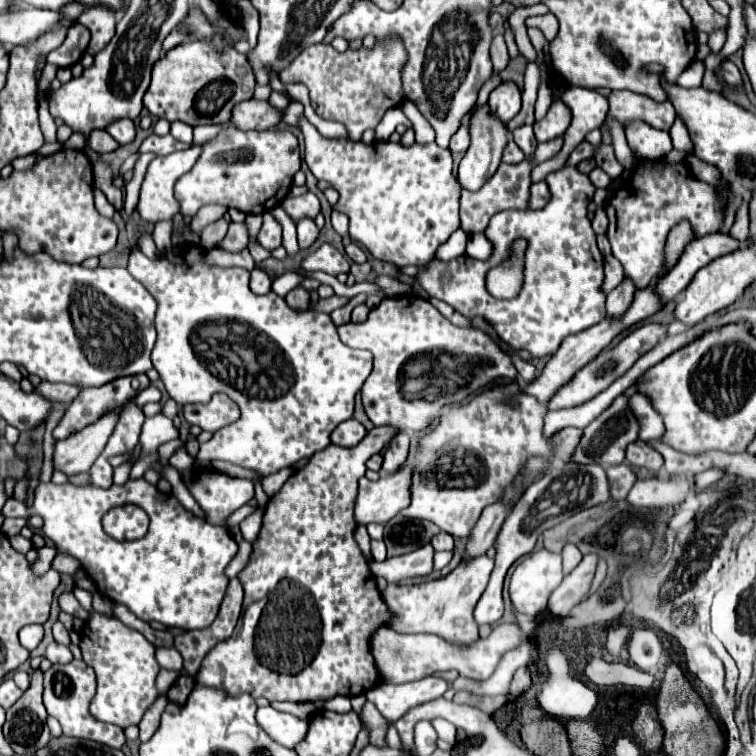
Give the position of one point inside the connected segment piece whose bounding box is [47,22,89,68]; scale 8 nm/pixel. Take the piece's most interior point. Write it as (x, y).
(70, 52)

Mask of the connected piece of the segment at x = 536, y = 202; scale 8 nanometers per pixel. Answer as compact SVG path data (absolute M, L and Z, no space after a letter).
M543 180L543 182L535 182L535 184L531 186L531 200L529 200L529 206L531 206L533 210L543 208L543 206L551 200L549 194L551 194L551 192L549 192L545 180Z

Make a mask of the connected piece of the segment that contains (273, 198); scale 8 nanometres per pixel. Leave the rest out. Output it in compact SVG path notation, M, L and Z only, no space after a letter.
M223 126L223 134L217 134L215 140L201 148L199 162L195 162L195 166L175 184L175 198L181 204L183 216L195 216L195 212L205 204L221 204L245 214L271 212L285 200L293 176L301 168L299 142L289 130L243 132L237 126Z

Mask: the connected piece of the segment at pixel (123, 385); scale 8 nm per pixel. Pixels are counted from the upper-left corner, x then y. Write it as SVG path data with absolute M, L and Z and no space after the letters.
M145 374L139 376L141 386L137 390L131 386L131 380L133 380L131 376L123 376L99 388L83 388L83 394L79 394L79 398L75 398L75 402L69 404L65 416L53 430L53 438L63 440L79 432L81 428L89 426L91 422L107 414L107 410L115 410L115 406L131 402L131 398L135 398L135 394L143 390L143 386L149 386L149 378Z

